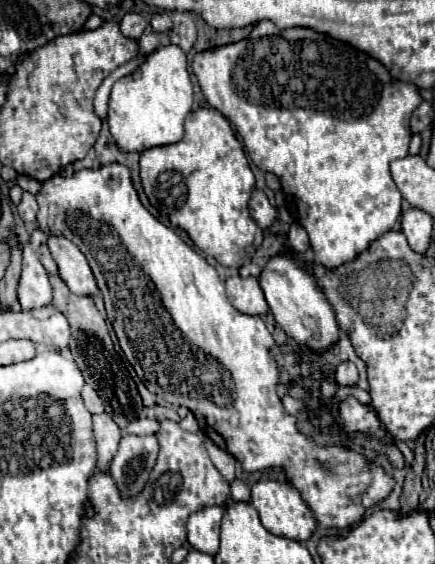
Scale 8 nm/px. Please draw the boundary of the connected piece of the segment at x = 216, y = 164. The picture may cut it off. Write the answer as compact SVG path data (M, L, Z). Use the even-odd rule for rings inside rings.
M200 107L192 111L184 121L184 137L178 143L142 151L140 179L150 203L164 207L170 223L186 231L188 237L194 241L194 245L206 255L214 257L222 267L240 269L244 261L250 259L254 251L260 247L262 229L254 223L254 219L248 213L248 199L252 197L256 179L244 155L242 143L236 139L232 125L220 111L210 107Z

